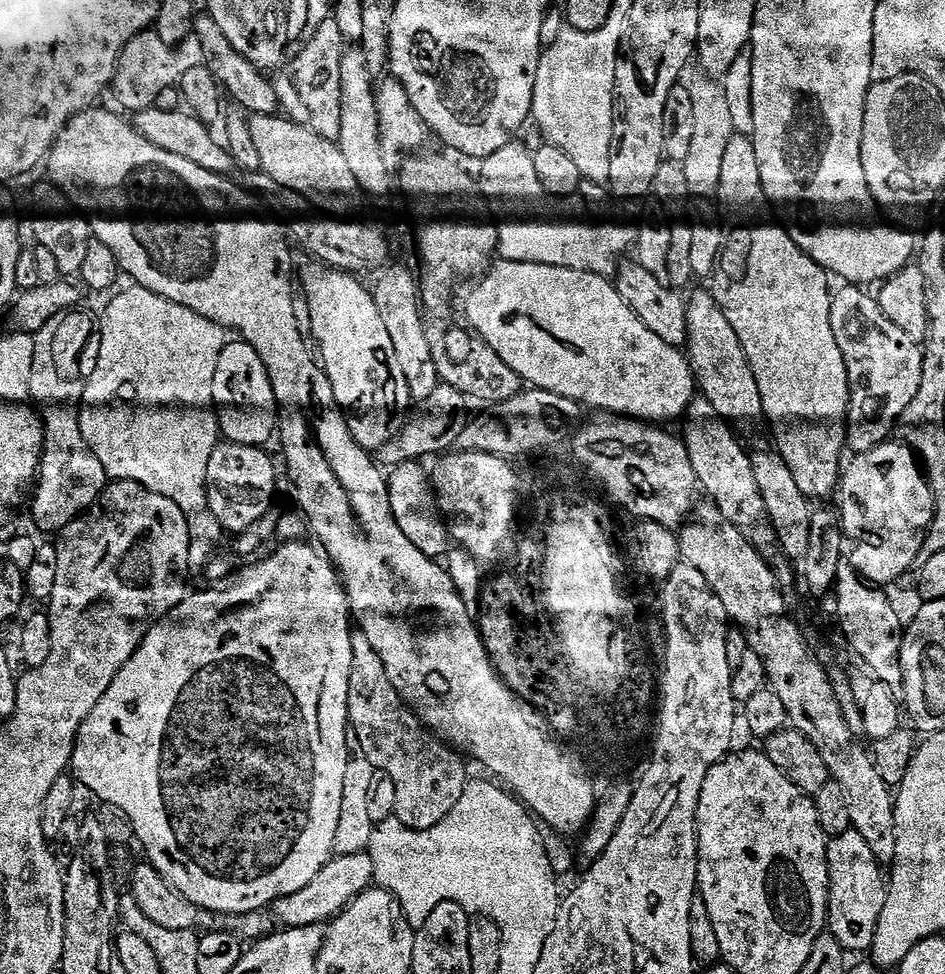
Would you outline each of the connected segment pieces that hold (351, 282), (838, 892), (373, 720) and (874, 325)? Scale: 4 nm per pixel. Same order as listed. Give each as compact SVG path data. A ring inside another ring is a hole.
M307 263L301 268L299 265L298 280L304 283L304 296L308 299L306 324L312 327L319 363L330 378L330 386L334 386L334 398L348 419L348 429L354 442L358 442L358 446L365 450L378 450L400 435L404 421L410 415L408 404L413 403L406 377L402 374L402 366L398 366L398 354L394 354L394 342L390 342L390 334L382 322L382 314L378 314L378 306L371 291L367 287L364 289L355 275L325 267L321 263Z
M851 831L838 834L828 840L828 922L830 935L840 943L845 953L867 953L874 942L874 930L878 930L878 918L882 918L882 906L886 902L888 886L885 869L876 861L870 846L862 834Z
M359 630L352 633L352 665L350 666L350 694L348 695L348 723L354 733L354 740L360 743L359 755L365 756L377 771L384 771L390 776L395 787L396 807L394 816L402 822L402 826L413 828L416 832L430 830L438 826L458 806L458 798L462 798L464 787L468 784L470 773L464 769L465 757L457 749L447 745L439 736L428 731L420 723L415 712L394 690L394 682L390 682L390 674L374 646L370 646L370 638Z
M844 286L841 292L837 291L833 295L830 306L830 326L834 326L838 350L842 350L848 367L850 402L846 421L846 444L856 454L874 450L893 435L902 410L906 410L906 406L914 402L914 394L918 394L918 386L922 386L924 369L924 348L914 338L910 338L910 334L898 330L898 326L894 326L894 322L886 318L886 314L882 314L880 301L875 295L867 296L864 292L867 291L860 286Z

